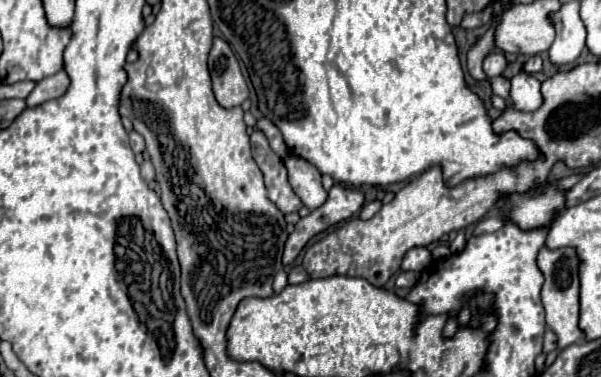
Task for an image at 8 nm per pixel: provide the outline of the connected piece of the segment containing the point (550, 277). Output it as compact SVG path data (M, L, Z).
M541 247L537 255L537 265L545 277L543 289L541 289L541 301L547 315L547 327L555 331L559 349L565 349L567 345L581 343L583 333L577 327L579 319L579 255L575 247L563 247L563 249L549 249Z

